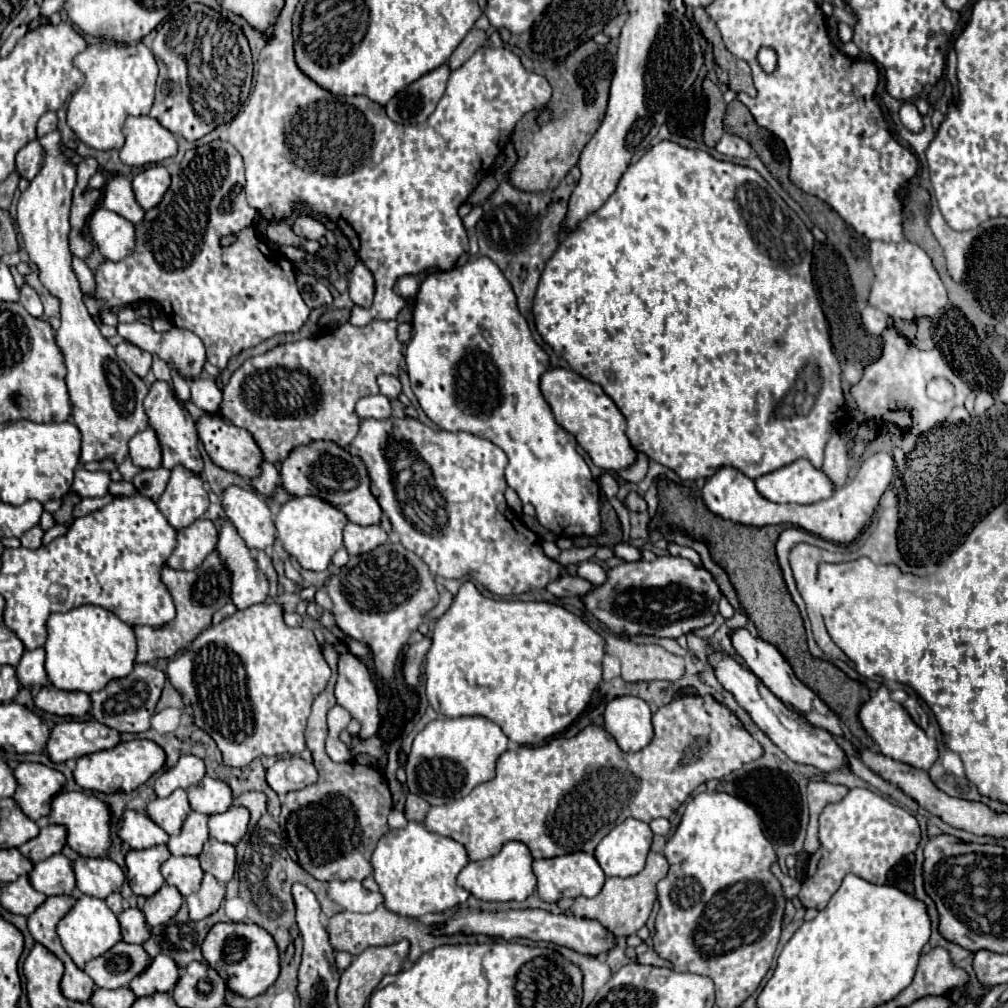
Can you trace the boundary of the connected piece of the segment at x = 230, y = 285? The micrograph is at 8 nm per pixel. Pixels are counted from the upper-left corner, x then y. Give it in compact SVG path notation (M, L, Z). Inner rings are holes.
M213 140L205 146L187 150L165 198L159 202L159 206L147 210L143 224L137 226L137 244L133 254L119 262L103 262L95 274L97 300L105 300L111 308L129 306L137 300L163 306L163 316L169 318L171 324L187 328L203 340L207 360L221 370L245 348L257 346L275 334L299 332L311 312L297 290L293 270L261 270L261 266L273 266L273 262L281 262L281 258L273 254L273 250L255 234L255 228L249 226L257 210L253 210L245 200L243 172L243 158L237 154L237 148L231 142ZM239 230L241 234L237 234L233 244L219 246L223 236Z

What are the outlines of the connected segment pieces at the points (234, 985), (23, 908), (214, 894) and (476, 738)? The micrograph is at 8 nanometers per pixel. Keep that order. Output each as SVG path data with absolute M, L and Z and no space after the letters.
M221 922L215 924L203 946L205 962L215 968L227 982L227 986L243 998L255 998L265 994L279 976L279 950L273 936L257 924L235 924Z
M21 876L15 882L5 884L3 892L1 892L3 908L7 908L13 914L21 914L21 916L29 916L45 900L47 900L47 896L37 892L37 890L33 890L33 886L31 886L27 876Z
M205 874L201 890L187 898L189 916L193 920L203 920L203 918L211 916L213 912L217 912L223 898L225 898L225 886L219 884L211 874Z
M483 716L439 718L429 722L413 740L407 760L407 788L425 798L431 806L465 798L475 786L495 778L497 758L507 750L509 740L501 728Z

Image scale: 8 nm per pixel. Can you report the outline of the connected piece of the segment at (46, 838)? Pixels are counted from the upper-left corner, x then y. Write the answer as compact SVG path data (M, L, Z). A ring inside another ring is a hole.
M51 824L47 828L41 828L39 836L25 842L23 846L19 846L19 850L31 862L41 862L41 860L61 852L61 848L65 846L65 840L67 840L67 828L61 824Z

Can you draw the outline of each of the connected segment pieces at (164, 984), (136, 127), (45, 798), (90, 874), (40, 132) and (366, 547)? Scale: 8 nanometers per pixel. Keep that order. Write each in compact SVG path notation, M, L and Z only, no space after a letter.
M159 954L153 958L149 968L131 980L131 990L135 996L149 996L155 992L173 992L177 986L177 978L181 978L181 970L173 958Z
M129 116L123 134L125 146L119 154L127 166L159 164L177 154L175 136L149 116Z
M23 762L15 770L17 790L13 800L31 818L39 820L51 810L51 800L65 786L65 776L41 762Z
M79 858L73 862L73 870L77 888L95 898L119 892L125 882L123 870L111 858Z
M47 112L41 116L39 124L37 124L37 138L43 138L45 134L53 132L57 128L57 114L55 112Z
M349 522L345 526L343 538L345 538L345 548L347 548L349 556L371 552L373 548L387 542L387 534L385 534L383 528L379 528L379 526L359 526L359 524L353 524L353 522Z

